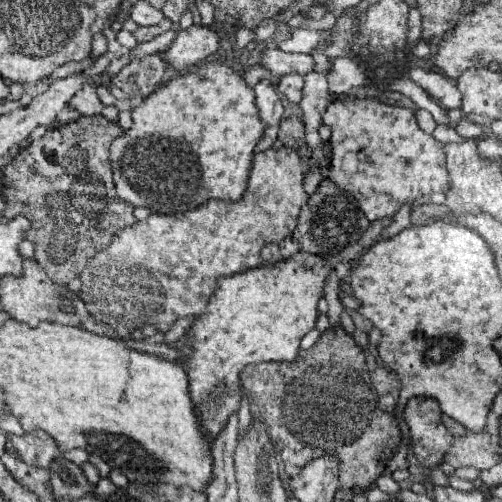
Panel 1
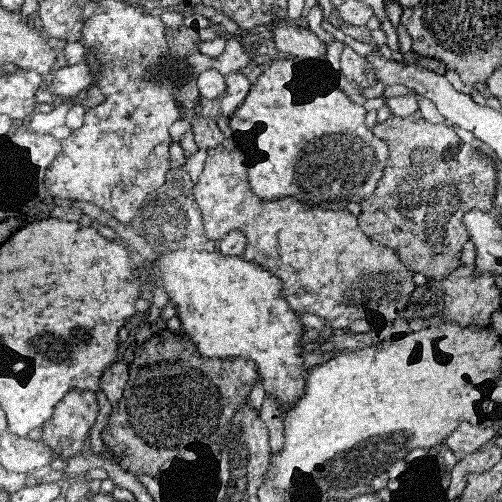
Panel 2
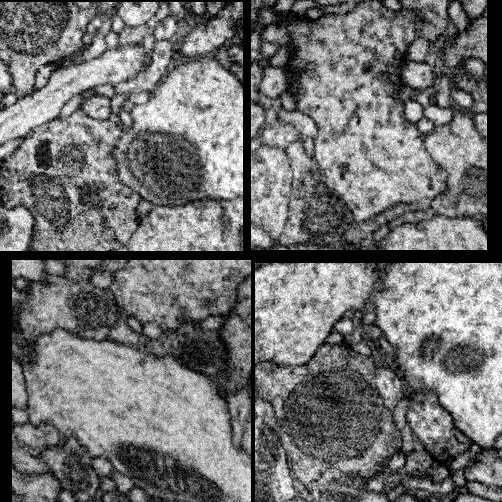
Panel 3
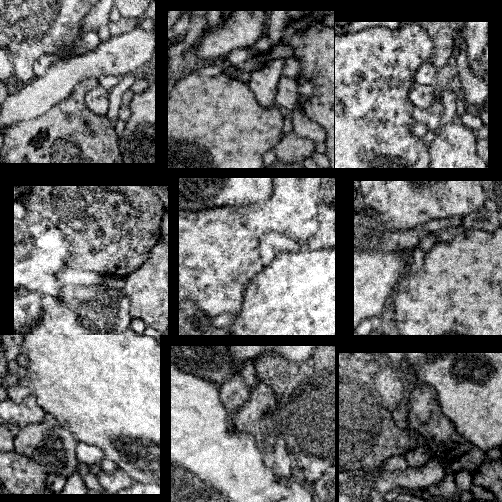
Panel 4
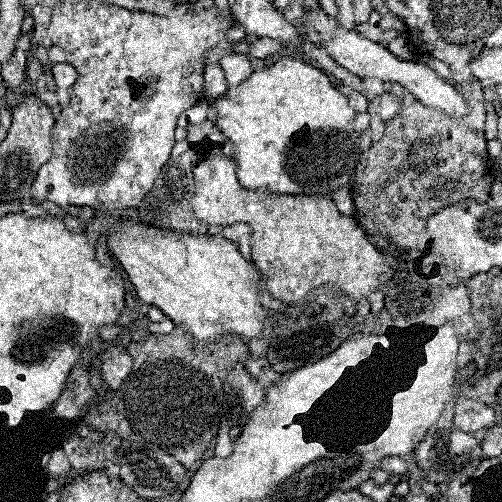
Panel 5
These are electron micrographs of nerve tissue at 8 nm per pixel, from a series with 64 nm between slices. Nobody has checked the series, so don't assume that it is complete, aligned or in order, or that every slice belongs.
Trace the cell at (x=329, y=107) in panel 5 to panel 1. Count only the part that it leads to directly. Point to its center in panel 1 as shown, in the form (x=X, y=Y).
(x=194, y=140)

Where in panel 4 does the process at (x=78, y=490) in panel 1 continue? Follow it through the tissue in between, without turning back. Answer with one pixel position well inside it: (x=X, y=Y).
(x=51, y=444)

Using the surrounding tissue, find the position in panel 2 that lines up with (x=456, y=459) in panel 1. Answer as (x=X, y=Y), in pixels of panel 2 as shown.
(x=45, y=459)

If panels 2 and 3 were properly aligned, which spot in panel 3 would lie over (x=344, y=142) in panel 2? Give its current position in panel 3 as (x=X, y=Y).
(x=149, y=144)

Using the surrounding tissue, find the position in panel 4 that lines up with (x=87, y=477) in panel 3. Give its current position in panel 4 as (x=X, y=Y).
(x=67, y=460)

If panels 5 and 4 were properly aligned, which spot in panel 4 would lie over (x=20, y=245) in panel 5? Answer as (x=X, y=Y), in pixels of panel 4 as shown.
(x=500, y=258)

